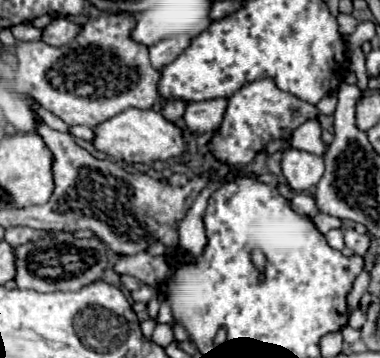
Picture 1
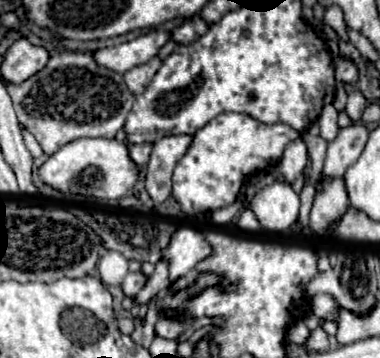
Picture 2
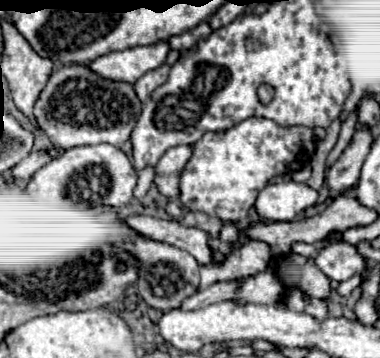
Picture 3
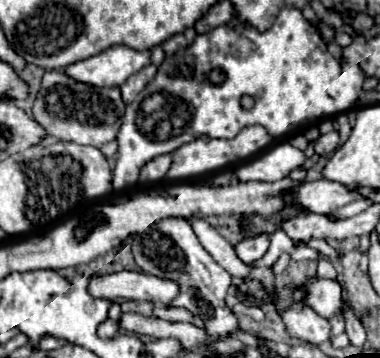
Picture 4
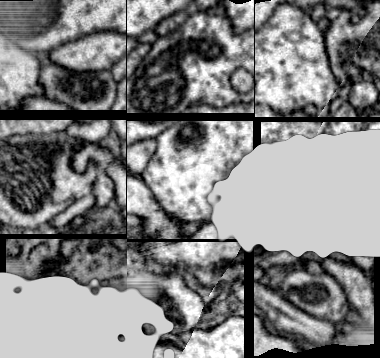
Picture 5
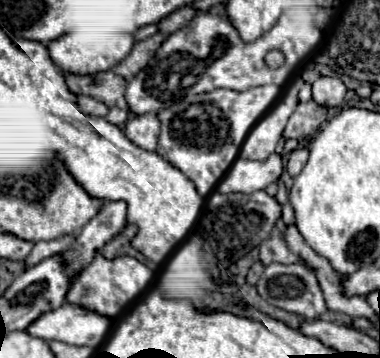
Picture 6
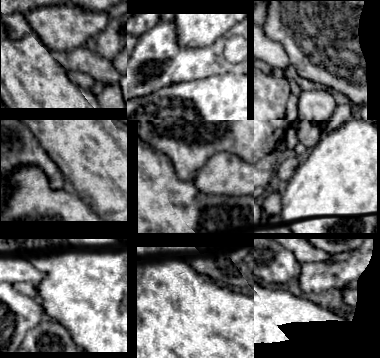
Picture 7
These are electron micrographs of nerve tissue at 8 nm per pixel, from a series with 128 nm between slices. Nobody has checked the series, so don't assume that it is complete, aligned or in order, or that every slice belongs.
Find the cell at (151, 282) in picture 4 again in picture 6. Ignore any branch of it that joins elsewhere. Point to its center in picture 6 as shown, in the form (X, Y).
(80, 327)

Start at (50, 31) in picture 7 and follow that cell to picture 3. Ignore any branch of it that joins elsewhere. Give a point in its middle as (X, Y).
(129, 65)

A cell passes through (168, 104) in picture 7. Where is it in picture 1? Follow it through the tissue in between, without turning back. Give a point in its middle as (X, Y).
(259, 113)

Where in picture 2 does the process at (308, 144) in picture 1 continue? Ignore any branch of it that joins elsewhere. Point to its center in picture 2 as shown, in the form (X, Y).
(294, 161)

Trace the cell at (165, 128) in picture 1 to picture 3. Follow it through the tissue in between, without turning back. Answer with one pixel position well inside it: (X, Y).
(86, 177)

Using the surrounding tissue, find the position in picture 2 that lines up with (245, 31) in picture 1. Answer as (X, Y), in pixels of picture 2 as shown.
(222, 58)

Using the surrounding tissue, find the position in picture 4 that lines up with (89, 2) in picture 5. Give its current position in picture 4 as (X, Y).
(94, 22)

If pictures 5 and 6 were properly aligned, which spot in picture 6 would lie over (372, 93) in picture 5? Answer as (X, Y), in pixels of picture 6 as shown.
(340, 85)

